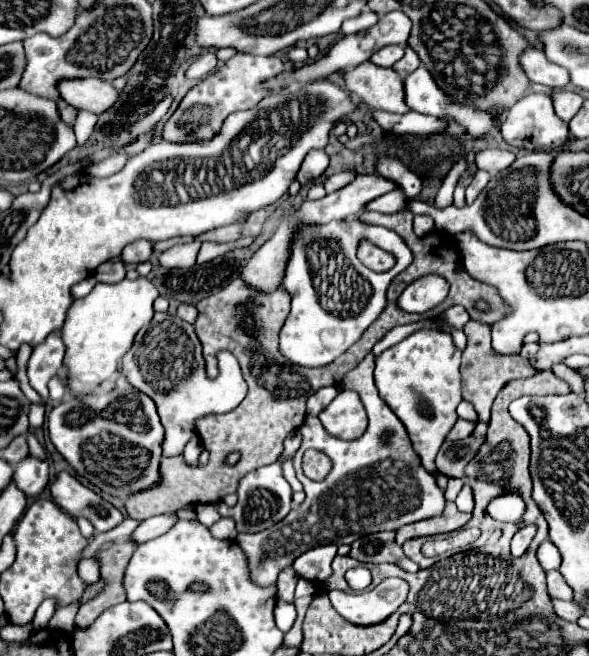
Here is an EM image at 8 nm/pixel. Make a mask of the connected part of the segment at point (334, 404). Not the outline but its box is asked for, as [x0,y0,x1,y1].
[317,391,368,441]

